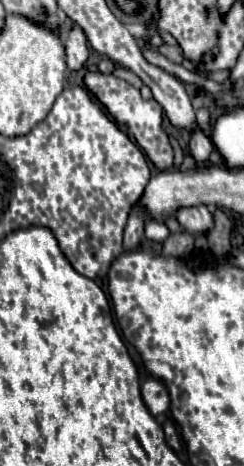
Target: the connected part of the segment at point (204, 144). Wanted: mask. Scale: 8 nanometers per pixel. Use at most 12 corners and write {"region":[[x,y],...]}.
{"region":[[197,129],[189,141],[189,153],[197,165],[213,151],[211,139]]}

